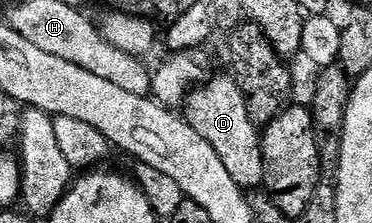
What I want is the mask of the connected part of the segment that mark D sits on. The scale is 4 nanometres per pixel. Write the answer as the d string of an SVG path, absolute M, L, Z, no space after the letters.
M224 73L215 79L193 86L187 99L182 104L182 117L218 153L222 165L226 165L226 173L234 177L241 189L259 188L264 181L264 162L260 148L261 132L256 123L250 121L250 112L246 110L246 97L242 97L242 89L238 89L236 80L231 74Z

